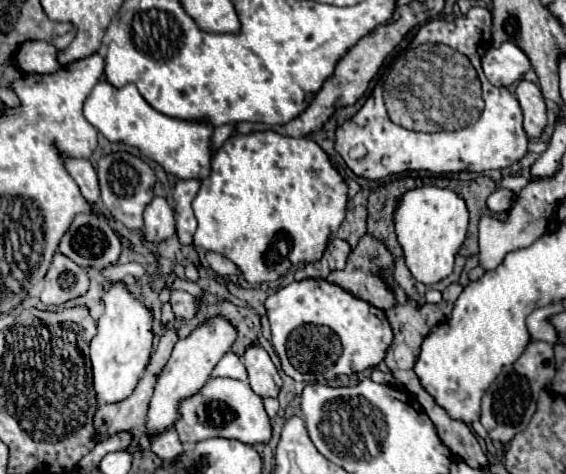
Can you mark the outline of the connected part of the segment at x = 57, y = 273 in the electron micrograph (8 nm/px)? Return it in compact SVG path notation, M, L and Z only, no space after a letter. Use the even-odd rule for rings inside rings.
M55 252L47 276L43 280L41 302L47 306L59 306L71 298L85 294L89 288L89 278L83 268L79 268L71 258Z

